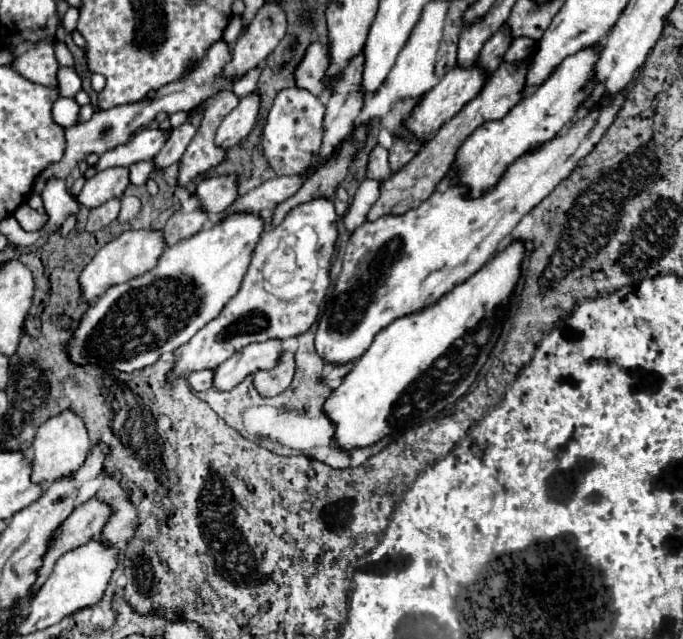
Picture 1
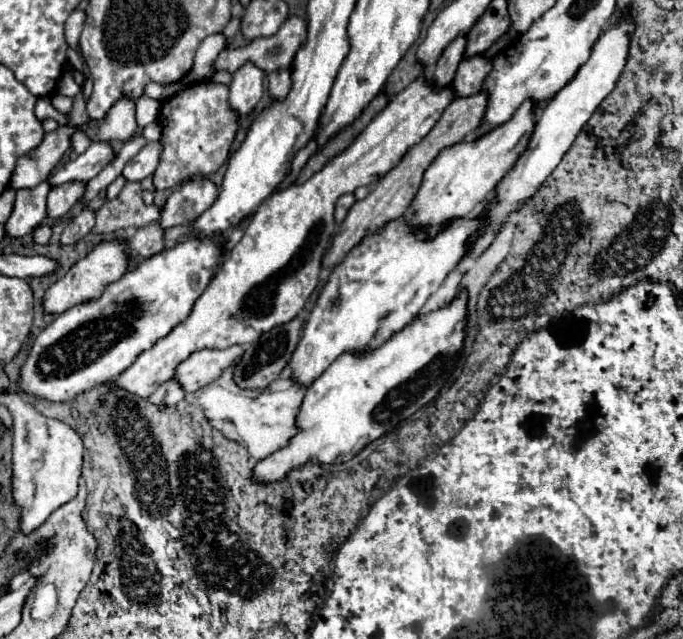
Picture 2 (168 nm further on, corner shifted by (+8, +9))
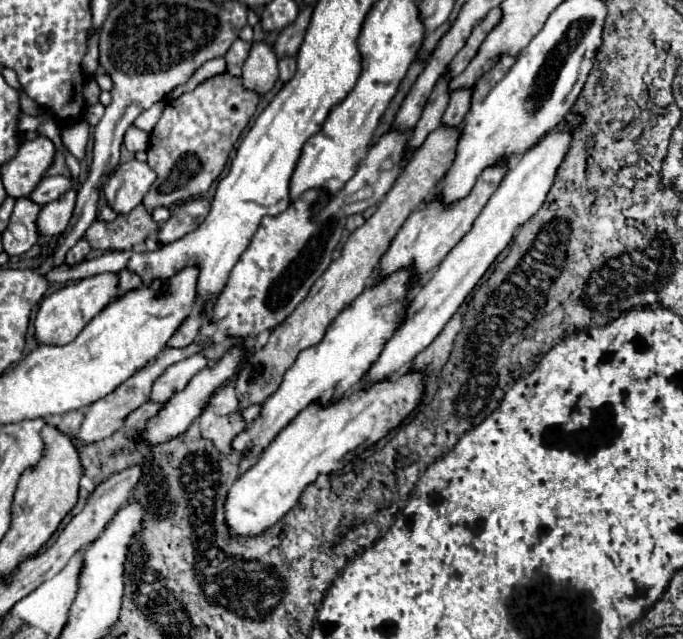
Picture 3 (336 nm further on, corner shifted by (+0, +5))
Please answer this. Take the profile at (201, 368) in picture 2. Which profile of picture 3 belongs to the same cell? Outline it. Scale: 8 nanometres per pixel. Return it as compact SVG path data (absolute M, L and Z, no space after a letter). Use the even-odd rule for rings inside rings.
M193 355L187 357L175 365L171 365L153 385L151 391L151 401L167 401L171 399L177 391L183 391L187 387L187 383L193 379L193 375L197 375L201 369L205 369L209 365L205 355Z

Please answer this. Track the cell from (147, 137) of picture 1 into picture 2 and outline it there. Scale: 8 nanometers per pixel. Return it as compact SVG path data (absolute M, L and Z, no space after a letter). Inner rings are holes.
M93 141L85 153L81 153L75 161L69 161L63 167L59 167L47 181L51 187L63 185L67 181L87 183L89 179L99 175L101 169L111 163L111 159L113 159L113 149L109 147L109 143Z

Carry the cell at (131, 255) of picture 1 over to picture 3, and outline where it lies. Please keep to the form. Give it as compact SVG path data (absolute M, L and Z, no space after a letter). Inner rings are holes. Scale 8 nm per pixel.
M99 273L93 277L85 277L77 283L65 285L45 297L39 305L35 317L35 335L41 343L55 343L65 345L77 337L77 333L111 301L119 295L119 275L117 273Z

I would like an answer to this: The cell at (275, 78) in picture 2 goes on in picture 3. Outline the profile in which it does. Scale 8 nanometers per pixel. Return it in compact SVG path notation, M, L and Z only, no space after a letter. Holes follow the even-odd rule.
M295 57L279 59L279 81L287 83L295 75Z

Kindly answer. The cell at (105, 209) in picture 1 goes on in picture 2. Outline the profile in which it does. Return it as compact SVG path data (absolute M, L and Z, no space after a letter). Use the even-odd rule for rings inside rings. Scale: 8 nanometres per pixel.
M83 209L75 219L69 221L69 225L65 227L63 235L61 235L61 243L63 245L73 245L77 241L81 241L95 225L95 211Z

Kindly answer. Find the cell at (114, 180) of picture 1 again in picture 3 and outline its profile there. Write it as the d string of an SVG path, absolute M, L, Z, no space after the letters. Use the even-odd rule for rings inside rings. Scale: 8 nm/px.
M67 191L57 201L51 201L41 209L37 225L43 235L59 235L69 225L71 215L73 215L73 191Z

